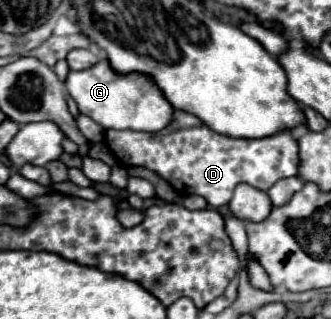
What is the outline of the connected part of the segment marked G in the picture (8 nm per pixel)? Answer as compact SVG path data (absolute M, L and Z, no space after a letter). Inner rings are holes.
M101 59L91 69L69 71L65 87L79 105L79 111L105 129L133 129L155 133L169 125L169 117L173 113L173 107L169 105L169 101L165 101L163 93L149 81L149 77L141 77L139 73L121 77L113 73L105 59Z

